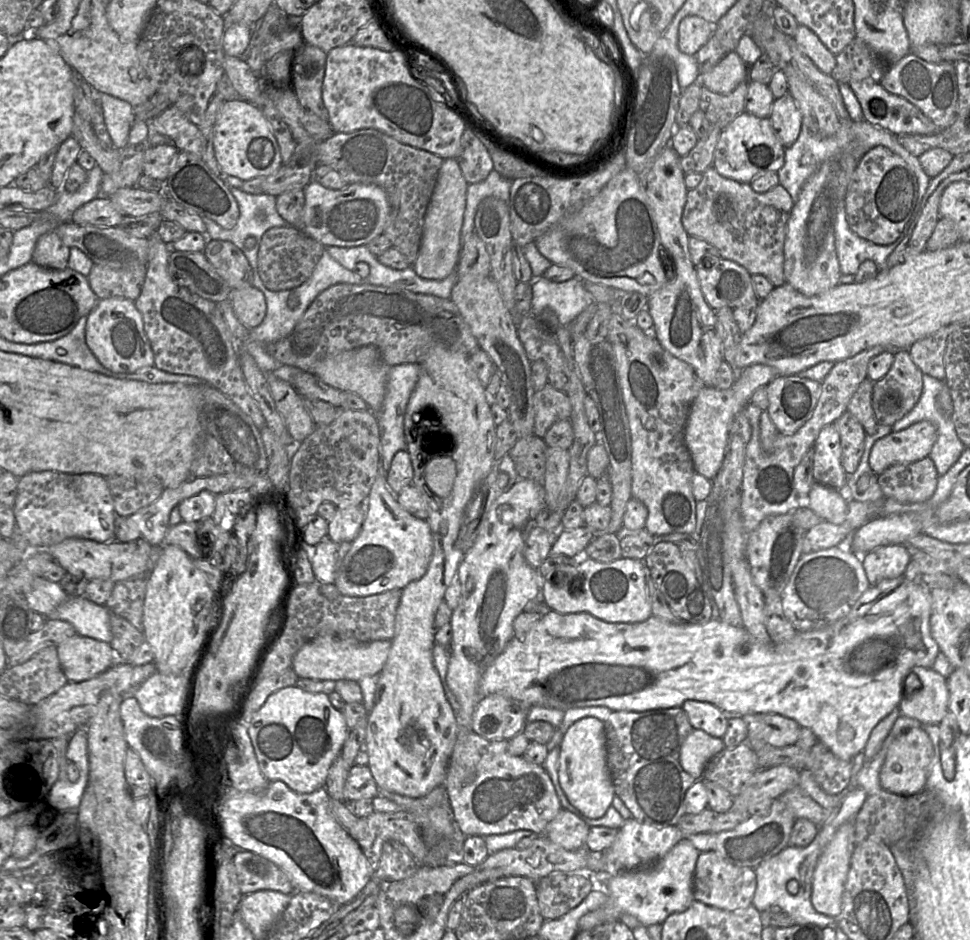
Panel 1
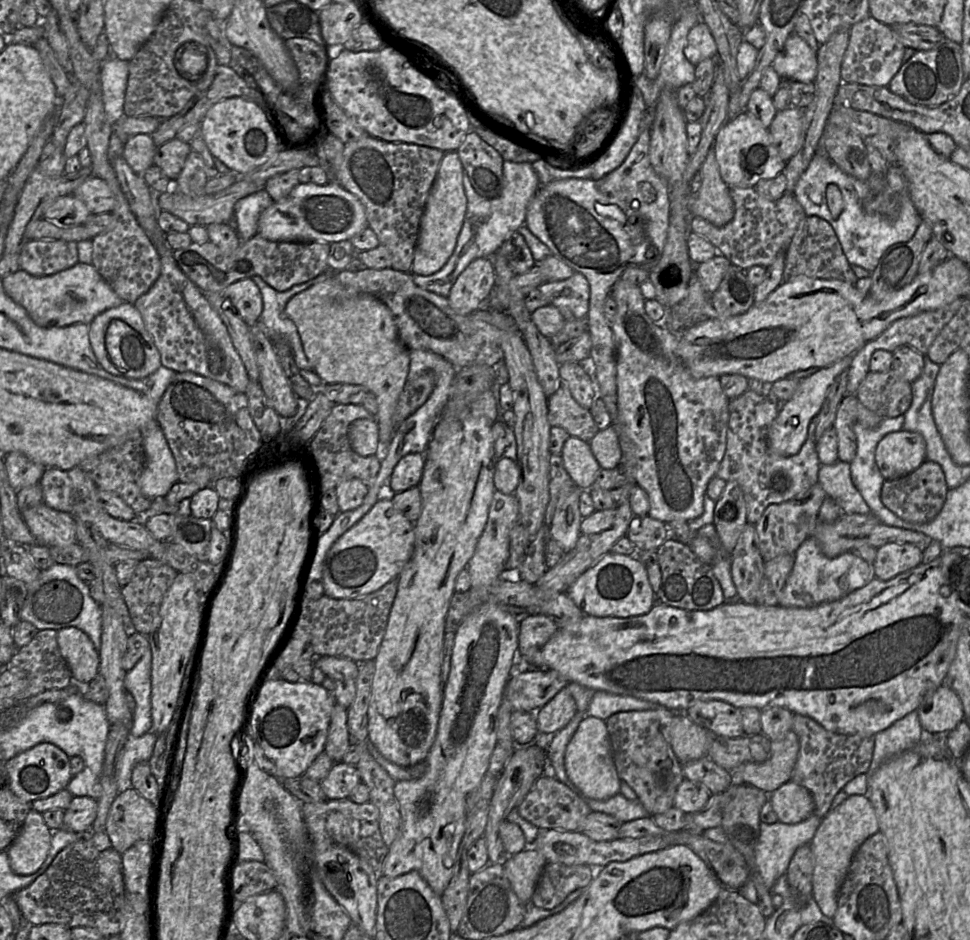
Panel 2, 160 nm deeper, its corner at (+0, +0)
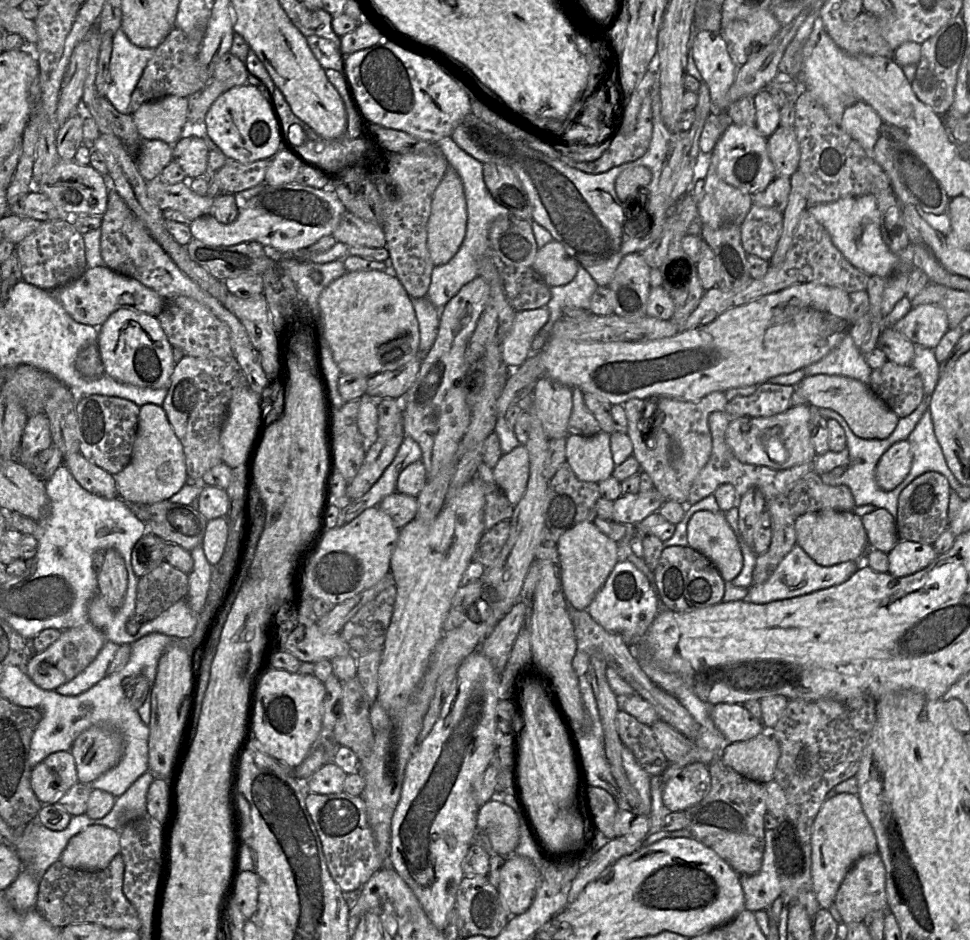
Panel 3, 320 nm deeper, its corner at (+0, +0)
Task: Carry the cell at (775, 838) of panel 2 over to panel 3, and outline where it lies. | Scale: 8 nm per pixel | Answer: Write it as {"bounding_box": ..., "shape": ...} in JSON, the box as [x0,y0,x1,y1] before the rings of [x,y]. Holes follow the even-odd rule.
{"bounding_box":[741,829,782,911],"shape":[[[765,829],[765,847],[762,866],[756,874],[741,874],[745,908],[750,911],[765,910],[781,896],[782,889],[774,854],[774,830]]]}

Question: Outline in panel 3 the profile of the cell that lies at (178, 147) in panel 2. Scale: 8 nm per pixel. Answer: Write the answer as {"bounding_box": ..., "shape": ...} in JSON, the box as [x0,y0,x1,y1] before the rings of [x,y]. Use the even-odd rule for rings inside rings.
{"bounding_box":[172,134,208,180],"shape":[[[183,134],[172,146],[172,161],[181,166],[187,180],[205,175],[208,154],[207,144],[197,135]]]}

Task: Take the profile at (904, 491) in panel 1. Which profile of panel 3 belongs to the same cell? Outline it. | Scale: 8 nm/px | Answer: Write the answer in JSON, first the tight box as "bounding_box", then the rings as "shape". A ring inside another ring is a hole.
{"bounding_box":[895,471,951,545],"shape":[[[929,471],[915,478],[899,495],[895,518],[900,541],[912,541],[933,545],[946,531],[949,523],[949,500],[951,488],[942,474]]]}

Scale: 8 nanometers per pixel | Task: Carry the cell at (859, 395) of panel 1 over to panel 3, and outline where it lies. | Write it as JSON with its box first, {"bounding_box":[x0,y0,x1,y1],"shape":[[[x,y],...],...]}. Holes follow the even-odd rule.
{"bounding_box":[868,360,924,418],"shape":[[[890,360],[872,370],[868,386],[899,418],[911,414],[924,394],[919,372],[912,365],[899,365]]]}

